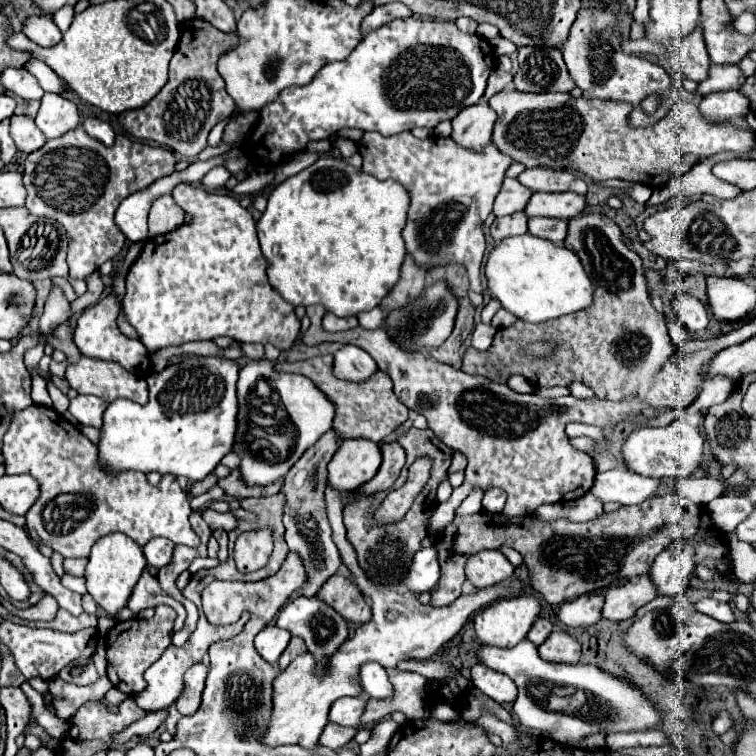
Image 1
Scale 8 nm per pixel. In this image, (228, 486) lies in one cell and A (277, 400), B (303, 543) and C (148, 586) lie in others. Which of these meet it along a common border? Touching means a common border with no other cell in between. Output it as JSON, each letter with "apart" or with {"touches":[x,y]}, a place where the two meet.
{"A":{"touches":[257,485]},"B":{"touches":[282,485]},"C":"apart"}

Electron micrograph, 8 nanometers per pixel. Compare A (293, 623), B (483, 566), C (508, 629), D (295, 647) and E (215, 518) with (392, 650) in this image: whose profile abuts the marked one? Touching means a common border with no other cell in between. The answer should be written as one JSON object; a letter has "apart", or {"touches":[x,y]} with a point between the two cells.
{"A":{"touches":[328,661]},"B":{"touches":[489,586]},"C":{"touches":[495,600]},"D":{"touches":[293,660]},"E":"apart"}

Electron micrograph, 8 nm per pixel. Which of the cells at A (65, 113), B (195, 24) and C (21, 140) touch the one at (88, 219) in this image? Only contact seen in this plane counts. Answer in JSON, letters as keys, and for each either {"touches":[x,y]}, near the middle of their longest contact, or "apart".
{"A":{"touches":[63,135]},"B":{"touches":[171,150]},"C":{"touches":[39,148]}}

